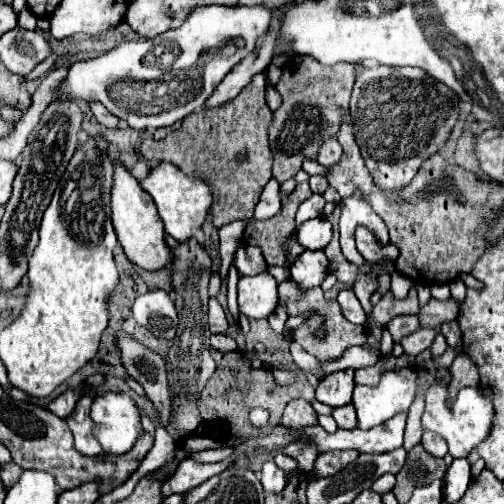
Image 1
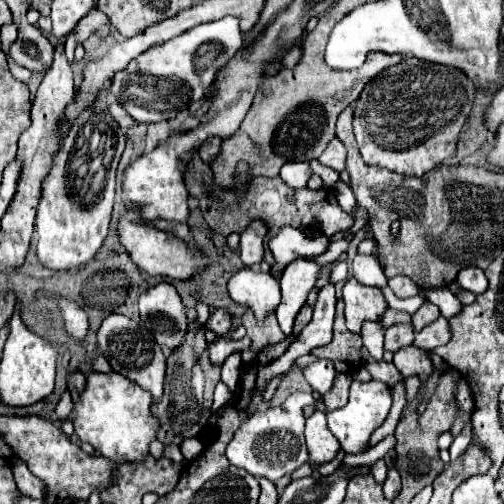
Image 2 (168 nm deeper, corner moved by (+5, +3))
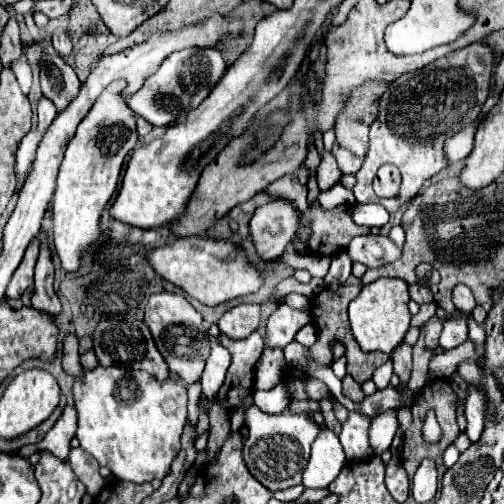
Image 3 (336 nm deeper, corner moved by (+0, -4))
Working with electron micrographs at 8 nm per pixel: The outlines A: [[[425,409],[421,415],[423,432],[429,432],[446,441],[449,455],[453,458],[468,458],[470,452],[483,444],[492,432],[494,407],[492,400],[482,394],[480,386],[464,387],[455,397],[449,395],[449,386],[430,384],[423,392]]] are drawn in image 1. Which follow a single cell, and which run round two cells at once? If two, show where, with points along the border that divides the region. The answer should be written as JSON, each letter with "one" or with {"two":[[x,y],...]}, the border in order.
{"A":"one"}

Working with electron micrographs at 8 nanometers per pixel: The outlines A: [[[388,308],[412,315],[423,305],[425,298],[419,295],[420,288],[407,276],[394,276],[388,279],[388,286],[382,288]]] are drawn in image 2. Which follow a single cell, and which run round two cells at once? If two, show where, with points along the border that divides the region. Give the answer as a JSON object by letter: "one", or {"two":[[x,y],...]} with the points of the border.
{"A":{"two":[[388,285],[399,297],[418,295]]}}

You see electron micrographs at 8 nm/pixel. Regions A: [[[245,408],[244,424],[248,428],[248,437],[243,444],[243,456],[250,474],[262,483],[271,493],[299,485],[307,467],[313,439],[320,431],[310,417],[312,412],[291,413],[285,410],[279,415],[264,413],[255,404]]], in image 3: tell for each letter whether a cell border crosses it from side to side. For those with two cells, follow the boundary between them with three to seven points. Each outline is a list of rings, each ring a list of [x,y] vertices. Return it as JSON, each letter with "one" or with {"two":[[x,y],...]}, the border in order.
{"A":"one"}

